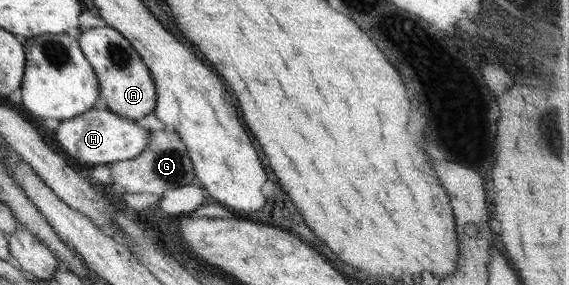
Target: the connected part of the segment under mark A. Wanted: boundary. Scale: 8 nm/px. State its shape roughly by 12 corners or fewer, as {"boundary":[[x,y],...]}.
{"boundary":[[104,25],[79,47],[106,108],[139,121],[154,111],[150,69]]}

